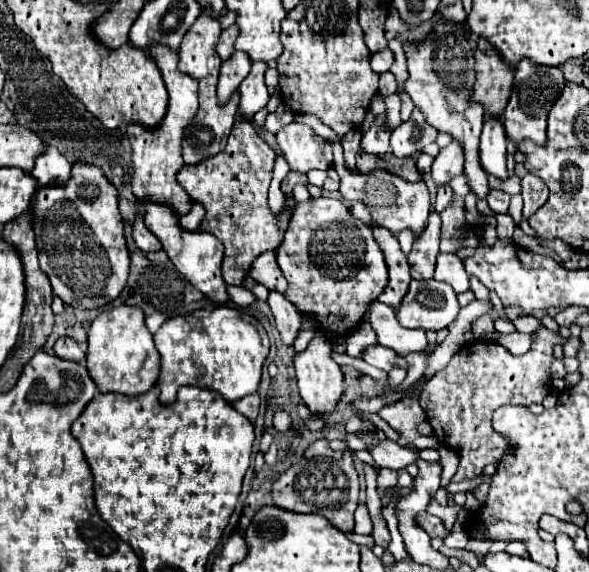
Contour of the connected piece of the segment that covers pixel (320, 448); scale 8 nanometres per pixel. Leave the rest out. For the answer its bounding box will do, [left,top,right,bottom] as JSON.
[304,439,342,459]

